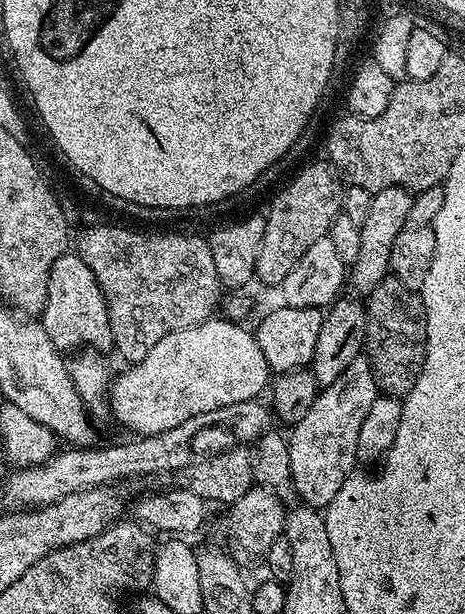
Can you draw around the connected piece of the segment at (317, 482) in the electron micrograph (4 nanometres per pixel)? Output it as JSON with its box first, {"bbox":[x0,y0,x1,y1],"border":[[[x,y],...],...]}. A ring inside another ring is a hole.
{"bbox":[289,355,380,509],"border":[[[365,355],[357,356],[348,370],[336,378],[327,388],[319,391],[308,414],[289,429],[290,470],[292,488],[298,491],[298,500],[312,508],[325,509],[336,498],[336,490],[344,486],[344,478],[355,471],[358,460],[360,426],[368,414],[372,402],[380,395],[378,383],[370,361]]]}

